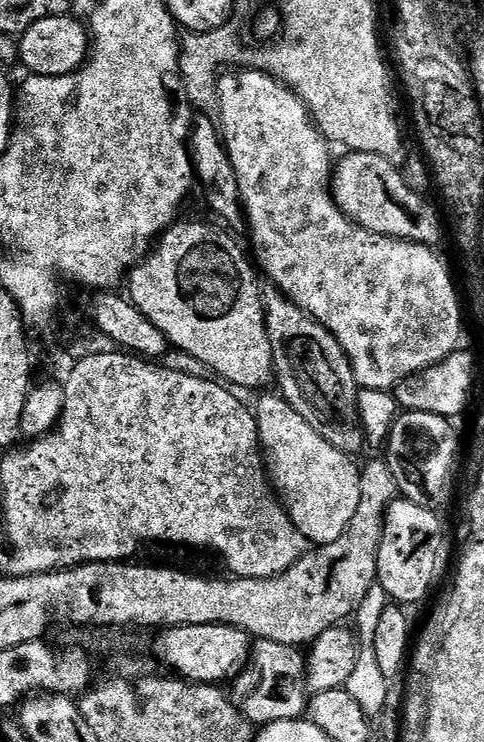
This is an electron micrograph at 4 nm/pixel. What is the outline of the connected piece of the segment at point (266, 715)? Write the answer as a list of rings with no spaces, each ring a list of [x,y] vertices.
[[[256,640],[252,646],[252,655],[248,658],[248,664],[239,672],[239,675],[231,681],[230,699],[235,704],[240,715],[245,717],[253,726],[263,726],[282,722],[283,720],[299,720],[306,712],[306,660],[299,656],[296,648],[287,648],[278,642],[269,640]]]

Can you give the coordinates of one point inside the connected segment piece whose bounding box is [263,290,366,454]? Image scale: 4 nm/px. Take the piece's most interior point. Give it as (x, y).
(315, 376)

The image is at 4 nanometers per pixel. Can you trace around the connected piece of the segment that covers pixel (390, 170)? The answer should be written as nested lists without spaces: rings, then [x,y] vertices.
[[[345,151],[332,169],[330,191],[334,202],[358,226],[379,236],[411,240],[414,244],[436,246],[440,240],[440,216],[420,192],[408,185],[397,165],[378,154]]]

